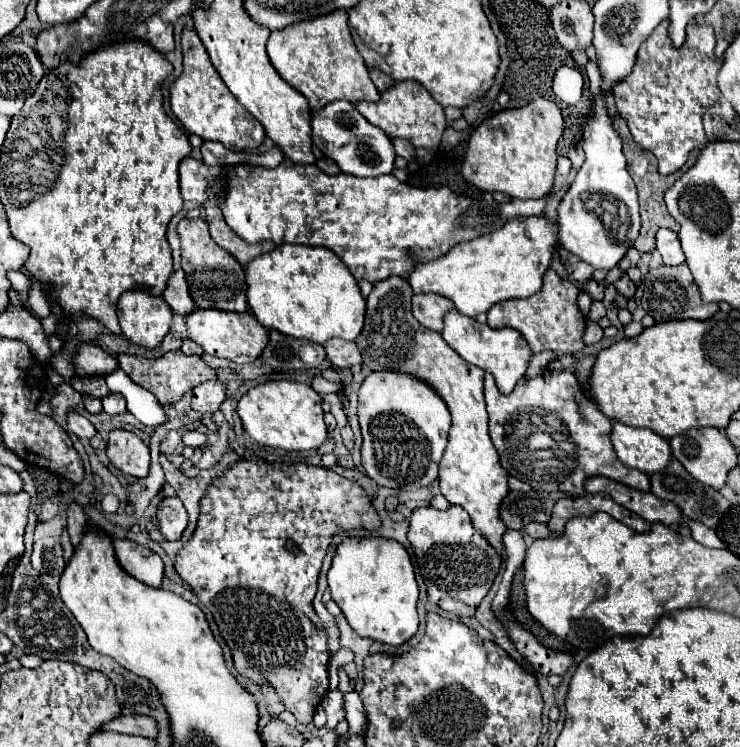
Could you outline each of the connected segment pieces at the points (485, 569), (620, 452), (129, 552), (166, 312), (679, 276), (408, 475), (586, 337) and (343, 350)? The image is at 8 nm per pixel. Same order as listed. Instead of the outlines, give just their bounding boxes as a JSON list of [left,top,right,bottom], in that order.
[[408,505,500,619],[612,423,670,475],[86,519,164,587],[118,291,172,349],[640,263,718,323],[358,373,450,491],[583,320,604,345],[324,339,362,367]]

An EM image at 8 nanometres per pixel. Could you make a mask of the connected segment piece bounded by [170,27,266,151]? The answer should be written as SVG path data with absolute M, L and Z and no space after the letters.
M184 27L182 31L182 53L184 71L170 85L172 113L188 133L202 137L204 141L218 141L232 151L254 151L266 137L264 127L236 101L236 97L232 97L232 93L228 93L228 89L224 89L224 81L216 77L216 69L212 69L210 57L192 27Z

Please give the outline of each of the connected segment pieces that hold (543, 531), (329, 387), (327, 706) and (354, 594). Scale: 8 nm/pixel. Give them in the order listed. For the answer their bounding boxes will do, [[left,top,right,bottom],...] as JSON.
[[524,523,554,539],[312,375,344,393],[321,689,345,731],[328,539,418,645]]

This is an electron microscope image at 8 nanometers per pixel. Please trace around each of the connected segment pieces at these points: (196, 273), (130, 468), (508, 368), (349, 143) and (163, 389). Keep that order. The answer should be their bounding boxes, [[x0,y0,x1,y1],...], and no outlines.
[[178,219,248,313],[106,429,150,479],[442,309,532,393],[312,101,394,177],[116,351,216,405]]

